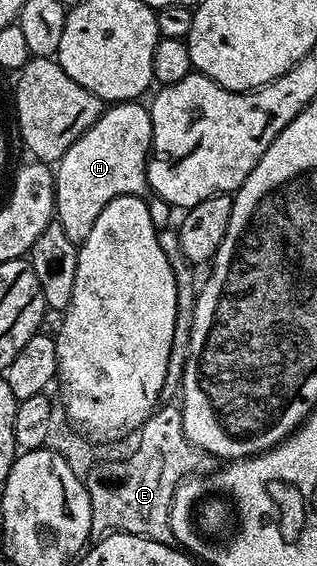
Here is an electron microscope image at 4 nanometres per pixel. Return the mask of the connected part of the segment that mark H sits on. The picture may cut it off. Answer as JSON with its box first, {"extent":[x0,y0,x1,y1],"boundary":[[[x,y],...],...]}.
{"extent":[54,101,152,245],"boundary":[[[140,101],[111,104],[111,106],[104,110],[98,117],[98,121],[94,125],[90,125],[90,129],[86,129],[86,133],[82,133],[82,137],[78,137],[78,141],[74,141],[70,145],[70,149],[66,149],[64,156],[55,164],[56,209],[54,212],[54,219],[55,222],[62,225],[62,229],[66,229],[66,237],[70,237],[70,241],[74,241],[78,245],[83,243],[86,237],[90,237],[90,229],[94,229],[94,221],[98,221],[98,213],[102,213],[102,209],[106,209],[106,205],[110,205],[110,201],[114,201],[114,197],[122,197],[123,195],[143,196],[145,192],[149,190],[148,157],[152,154],[152,113],[145,104],[144,107],[142,104],[143,102]]]}

